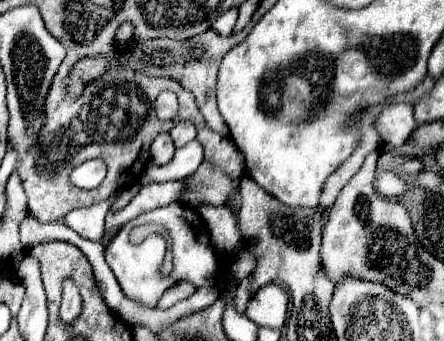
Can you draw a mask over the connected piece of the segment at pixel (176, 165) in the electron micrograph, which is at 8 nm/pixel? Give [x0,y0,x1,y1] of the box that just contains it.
[141,139,203,185]

